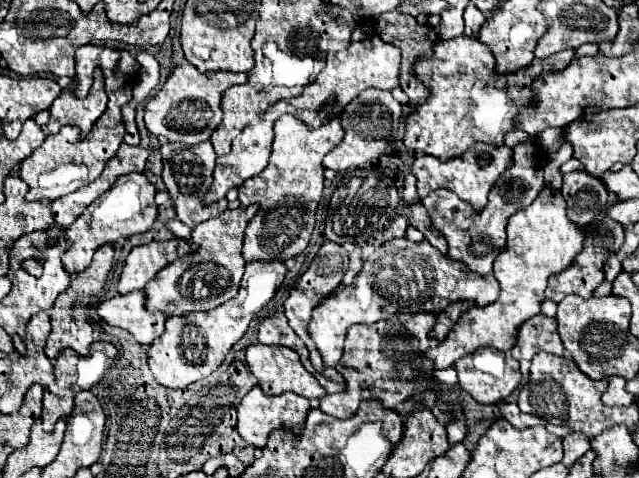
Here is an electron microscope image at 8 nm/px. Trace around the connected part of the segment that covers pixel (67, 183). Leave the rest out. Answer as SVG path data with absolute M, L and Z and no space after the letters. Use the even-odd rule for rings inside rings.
M81 46L75 52L75 78L77 84L73 88L73 94L77 98L85 98L91 84L93 84L93 70L101 68L105 77L105 90L109 98L107 110L103 112L103 116L93 124L91 132L87 134L87 138L83 142L79 142L79 130L77 128L63 128L59 134L55 136L47 136L45 142L33 152L33 156L25 158L21 162L21 180L27 182L29 192L27 198L29 200L57 200L61 196L67 196L75 190L79 190L81 186L91 184L95 178L99 178L99 174L103 172L107 160L119 150L121 142L123 142L123 134L125 134L125 124L121 118L121 104L131 100L133 94L133 82L127 74L117 72L117 64L119 64L119 52L103 48L103 46Z

